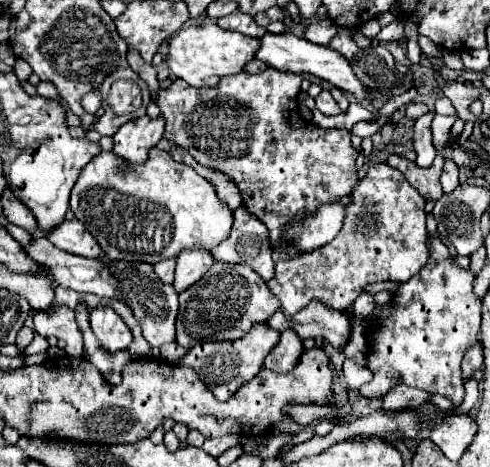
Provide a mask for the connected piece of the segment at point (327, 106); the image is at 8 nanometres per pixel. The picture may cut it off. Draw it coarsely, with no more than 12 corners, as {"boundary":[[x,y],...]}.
{"boundary":[[329,91],[315,97],[315,107],[323,115],[341,113]]}

